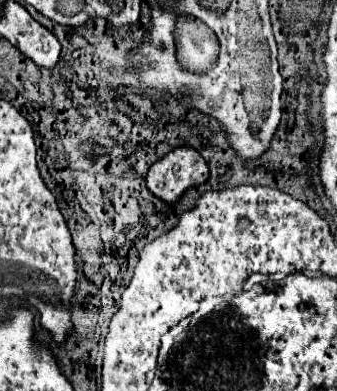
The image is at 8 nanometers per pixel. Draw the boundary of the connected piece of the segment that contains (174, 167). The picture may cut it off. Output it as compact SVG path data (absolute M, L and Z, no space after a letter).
M181 147L153 163L147 173L147 189L167 205L175 205L189 187L209 179L205 159L191 147Z

